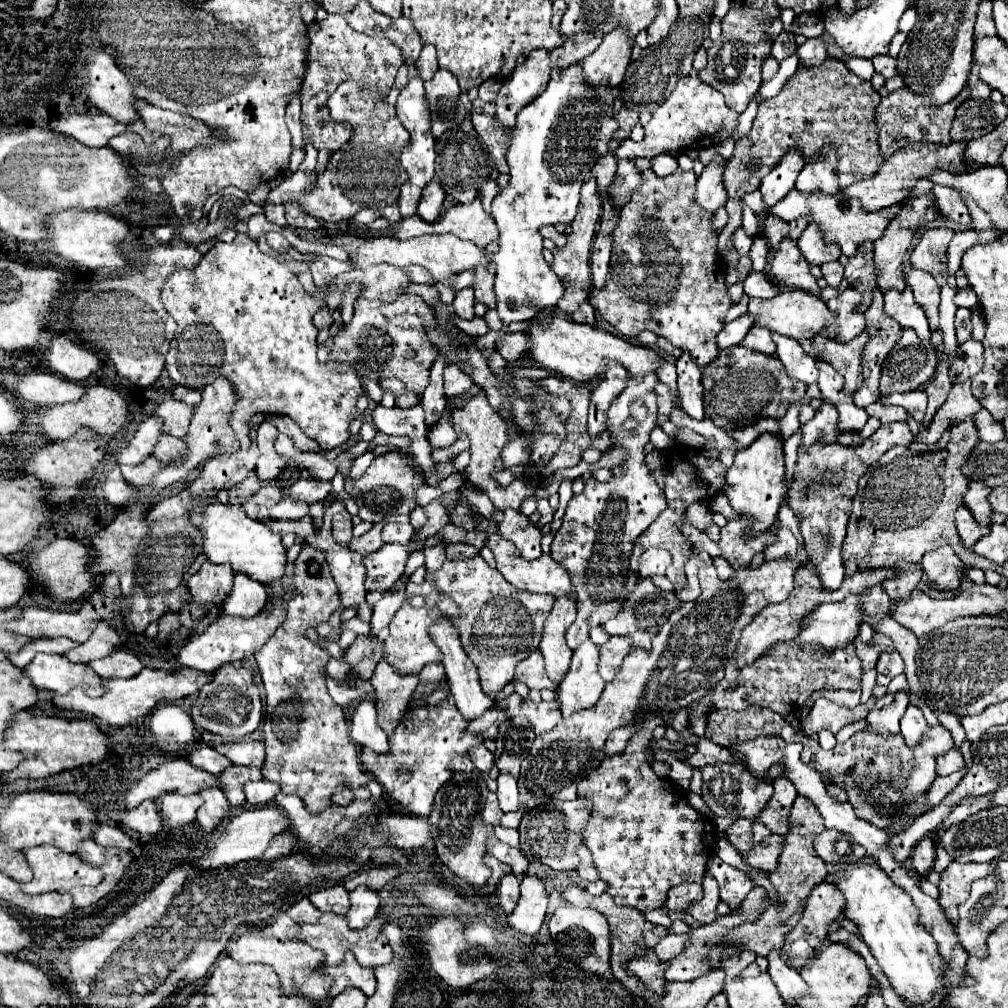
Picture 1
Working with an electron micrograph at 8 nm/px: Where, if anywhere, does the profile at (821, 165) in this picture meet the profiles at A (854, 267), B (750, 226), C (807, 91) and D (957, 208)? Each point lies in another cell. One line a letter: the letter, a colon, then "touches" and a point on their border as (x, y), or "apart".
A: apart
B: apart
C: touches (836, 162)
D: apart

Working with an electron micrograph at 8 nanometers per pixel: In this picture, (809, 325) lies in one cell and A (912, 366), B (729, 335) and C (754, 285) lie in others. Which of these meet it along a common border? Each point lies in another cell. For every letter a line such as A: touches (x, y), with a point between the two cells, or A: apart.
A: apart
B: touches (751, 317)
C: touches (765, 297)

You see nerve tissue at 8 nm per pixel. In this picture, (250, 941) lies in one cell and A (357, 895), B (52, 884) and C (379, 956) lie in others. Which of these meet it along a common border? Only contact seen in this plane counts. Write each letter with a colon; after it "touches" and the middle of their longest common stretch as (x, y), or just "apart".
A: apart
B: apart
C: touches (309, 945)

